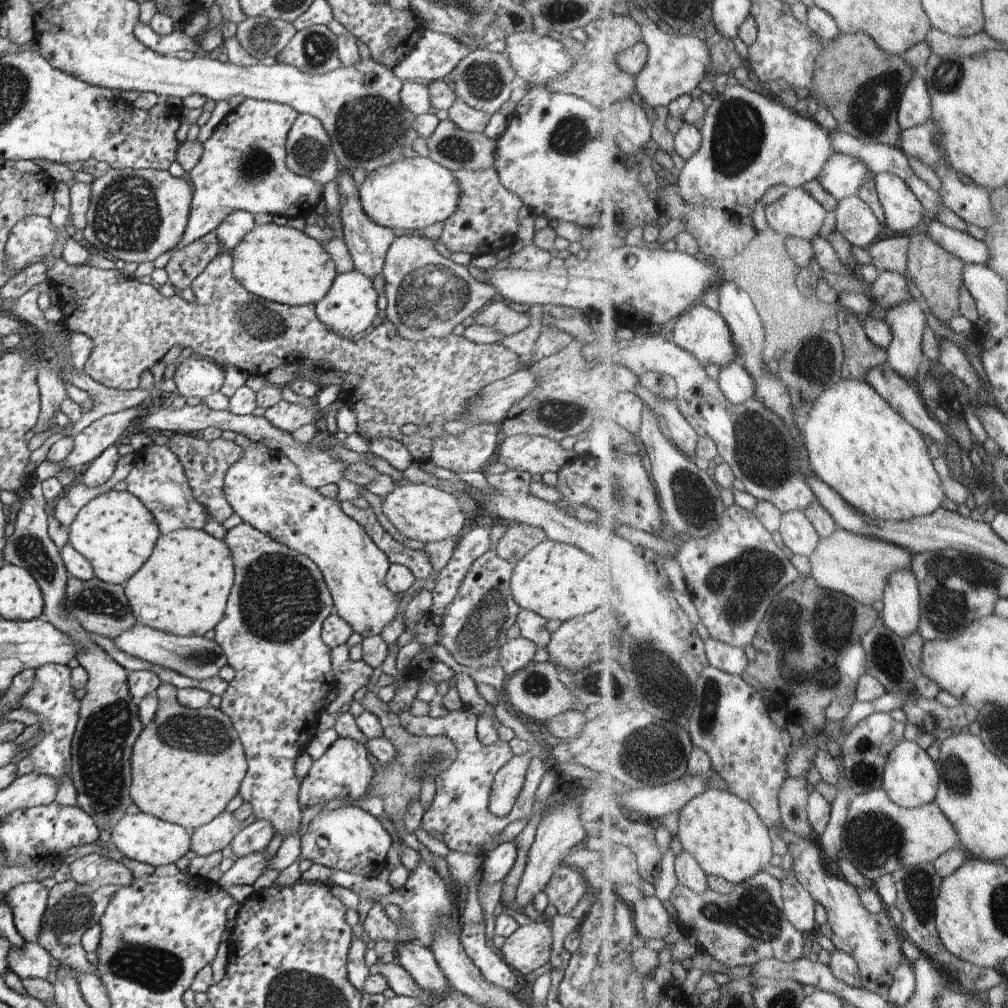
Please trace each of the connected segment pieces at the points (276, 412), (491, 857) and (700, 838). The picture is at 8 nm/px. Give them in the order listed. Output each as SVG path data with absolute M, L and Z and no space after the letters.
M282 400L278 404L268 408L264 414L264 418L275 428L280 428L291 434L303 425L314 423L317 419L317 411L316 407L307 409Z
M513 841L503 843L492 850L483 860L484 871L481 884L490 886L503 878L504 874L508 874L516 862L516 852L516 845Z
M710 789L692 800L681 812L679 834L685 850L690 850L709 874L742 883L772 865L776 856L772 830L758 809L738 794L730 790Z

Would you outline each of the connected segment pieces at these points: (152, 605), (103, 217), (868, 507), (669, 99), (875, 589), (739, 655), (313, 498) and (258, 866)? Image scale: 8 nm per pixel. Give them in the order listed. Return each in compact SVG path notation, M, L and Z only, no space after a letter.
M186 528L161 535L152 555L125 583L124 590L130 611L137 623L182 637L203 636L209 630L215 629L216 624L222 621L234 578L232 556L223 540L209 536L202 529Z
M110 168L104 176L95 179L92 183L92 195L90 205L87 213L87 226L84 230L84 239L89 242L93 247L96 247L99 251L106 252L110 257L121 259L125 263L138 263L138 265L144 262L153 262L156 258L159 258L165 253L172 252L176 246L182 241L186 226L189 220L191 212L191 201L193 198L193 189L186 176L181 178L172 177L168 171L158 171L155 169L112 169Z
M845 378L820 397L804 421L814 470L860 512L882 520L908 521L934 515L949 498L924 432L900 414L870 382Z
M639 8L632 16L640 22L644 30L644 41L651 48L648 66L638 75L637 96L650 109L670 106L675 100L696 90L707 75L711 75L712 48L697 36L684 36L660 22L654 22L644 10Z
M841 527L832 536L823 537L820 548L810 557L810 575L816 577L824 588L848 593L866 604L876 604L878 600L885 600L892 574L912 570L915 559L916 554L903 545L856 534Z
M710 637L707 640L707 649L710 664L726 672L743 675L751 666L748 652L744 648L732 646L728 642L721 642Z
M262 444L258 448L244 450L245 456L226 472L223 479L224 495L233 513L256 531L270 536L275 542L312 560L331 593L334 613L344 620L353 632L362 635L363 638L380 635L396 618L399 609L398 598L385 584L385 577L390 567L386 554L373 544L364 528L344 514L340 502L322 496L320 490L306 487L297 467L279 449L270 449Z
M266 849L260 853L253 853L244 857L238 857L235 864L224 872L218 880L220 888L226 891L237 885L253 885L256 879L268 868L272 857L266 854Z

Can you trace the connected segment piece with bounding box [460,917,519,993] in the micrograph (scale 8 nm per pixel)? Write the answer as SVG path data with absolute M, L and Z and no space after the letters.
M485 917L480 922L463 924L460 944L468 958L480 969L480 974L486 977L488 984L498 986L506 992L517 993L519 986L516 974L504 960L498 958L494 949L486 944L485 926Z

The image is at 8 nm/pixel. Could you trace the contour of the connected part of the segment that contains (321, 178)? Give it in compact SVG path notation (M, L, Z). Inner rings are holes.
M300 113L289 131L285 145L287 151L286 163L289 170L298 175L308 176L318 182L323 188L329 184L340 172L332 142L320 120L310 113Z

